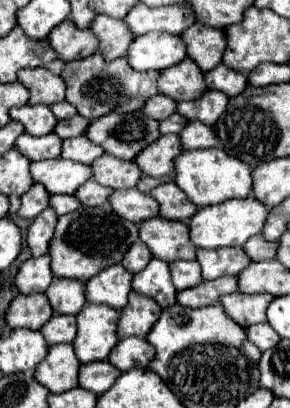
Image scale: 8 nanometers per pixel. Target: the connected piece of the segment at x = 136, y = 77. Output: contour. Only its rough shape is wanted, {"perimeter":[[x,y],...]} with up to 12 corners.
{"perimeter":[[100,53],[68,61],[66,101],[90,121],[138,111],[156,71]]}

